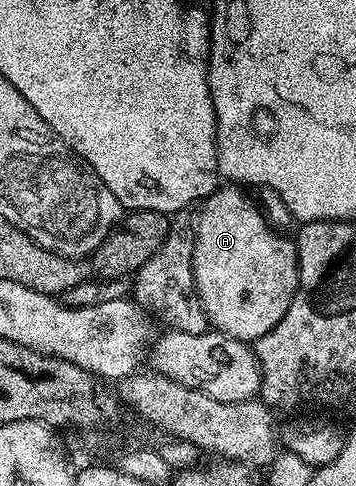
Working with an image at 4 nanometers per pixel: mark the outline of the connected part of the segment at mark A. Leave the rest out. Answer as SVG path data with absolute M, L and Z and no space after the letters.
M222 185L205 196L198 223L193 224L192 273L196 296L202 303L209 326L233 339L253 341L271 331L280 317L288 313L288 305L292 305L292 297L298 288L298 250L293 238L277 235L266 224L265 217L242 190L238 185Z

